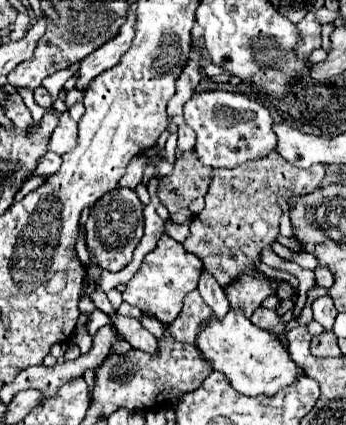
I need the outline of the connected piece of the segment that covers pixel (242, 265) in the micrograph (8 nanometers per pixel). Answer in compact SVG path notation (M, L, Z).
M278 153L264 157L264 161L248 161L248 165L238 165L236 169L216 169L212 175L210 191L206 193L206 207L200 215L190 221L190 235L184 247L196 253L204 261L204 269L212 275L220 287L228 287L242 275L262 279L276 287L276 297L280 301L298 297L298 291L284 279L266 277L256 269L264 249L272 249L278 237L280 217L284 215L280 199L290 203L294 197L308 195L320 187L326 175L326 165L312 165L310 169L298 169L288 165Z

